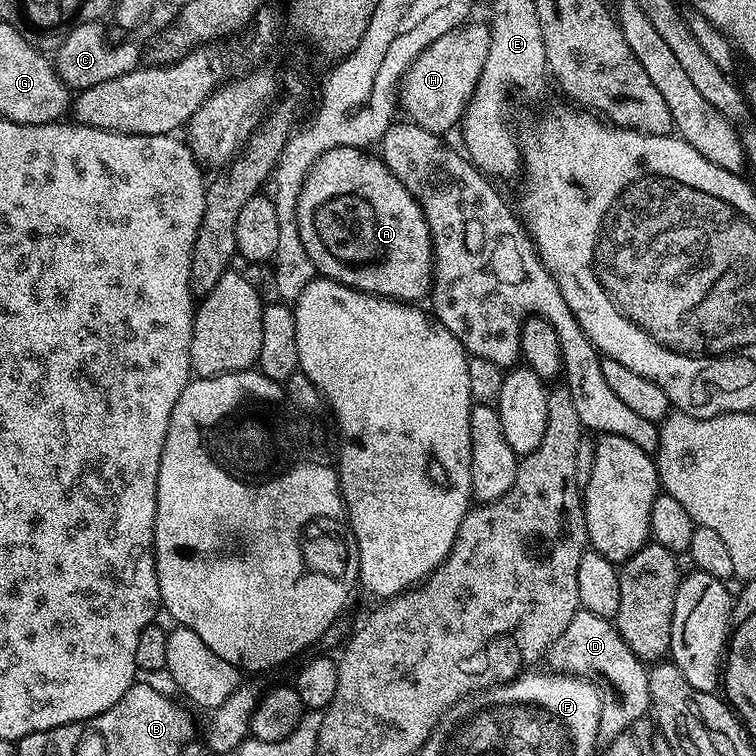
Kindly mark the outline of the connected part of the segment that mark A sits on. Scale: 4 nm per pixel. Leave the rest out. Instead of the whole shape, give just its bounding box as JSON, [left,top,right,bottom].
[296,148,432,302]

